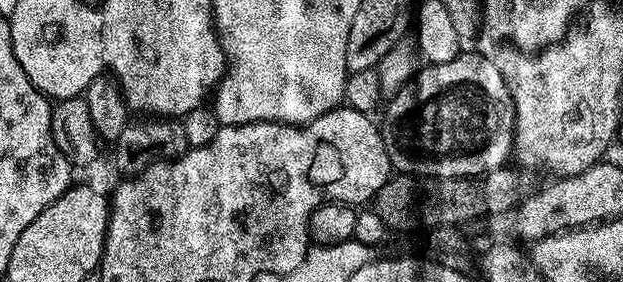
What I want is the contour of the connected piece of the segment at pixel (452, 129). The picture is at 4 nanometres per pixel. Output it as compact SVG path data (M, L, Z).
M462 52L455 56L455 60L447 60L447 64L422 65L417 73L405 83L405 87L392 95L388 102L389 107L385 110L385 123L382 121L379 129L394 171L403 174L416 174L422 178L480 178L483 174L502 169L508 163L505 161L513 154L513 101L511 100L511 92L503 80L503 76L499 76L499 68L493 63L492 57L486 56L484 58L481 54Z

